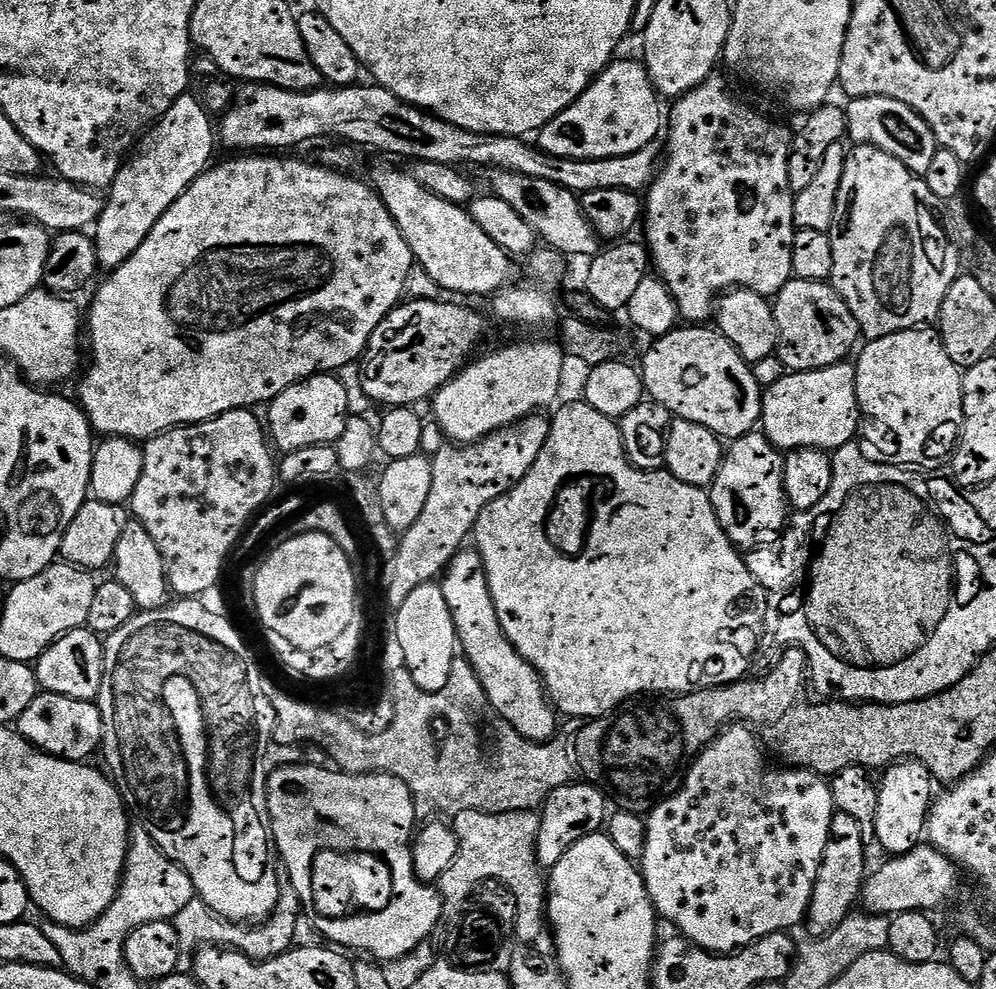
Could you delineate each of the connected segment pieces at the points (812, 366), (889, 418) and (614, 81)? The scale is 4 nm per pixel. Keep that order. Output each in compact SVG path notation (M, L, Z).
M791 279L774 298L774 318L778 326L778 355L788 372L818 370L847 361L862 333L854 314L831 283Z
M928 326L907 328L877 340L868 340L865 345L855 366L866 458L879 460L882 464L920 466L916 464L932 464L943 456L944 459L951 457L964 424L964 378L950 354L946 354L939 331Z
M613 59L569 108L562 110L562 114L540 129L540 151L575 160L618 158L622 154L634 154L634 150L642 150L642 146L657 139L659 132L661 135L661 101L647 68L639 59L620 59Z

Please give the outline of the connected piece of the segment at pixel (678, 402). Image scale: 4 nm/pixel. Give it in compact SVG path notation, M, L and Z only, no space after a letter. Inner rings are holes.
M677 326L664 336L655 337L649 344L652 345L644 356L642 367L644 390L651 399L662 402L673 417L698 422L728 442L742 438L761 423L760 411L764 401L761 386L752 373L752 365L744 361L738 349L715 327Z

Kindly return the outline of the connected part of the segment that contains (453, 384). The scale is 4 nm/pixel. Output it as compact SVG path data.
M555 339L552 340L508 344L486 353L481 360L476 358L465 364L464 369L430 400L436 415L433 416L435 423L439 424L445 437L458 444L472 444L499 428L508 428L539 413L547 404L555 405L560 383L564 380L566 353Z

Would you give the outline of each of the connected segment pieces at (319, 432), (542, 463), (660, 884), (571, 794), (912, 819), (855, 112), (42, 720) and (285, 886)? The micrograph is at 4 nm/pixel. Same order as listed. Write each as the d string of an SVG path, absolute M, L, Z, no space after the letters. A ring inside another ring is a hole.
M332 374L311 376L308 380L290 386L267 405L266 428L270 440L281 453L302 450L319 444L335 445L346 430L350 415L346 402L346 390L339 378ZM277 444L277 445L276 445Z
M583 402L562 404L555 409L556 417L551 417L546 446L542 446L526 478L502 494L502 498L490 502L490 506L482 510L474 529L474 540L481 544L479 547L485 553L496 555L500 572L504 575L505 584L498 588L496 609L506 638L510 638L514 650L518 650L520 657L538 672L552 707L557 713L564 715L565 712L568 718L606 716L617 711L625 702L645 694L698 692L702 688L718 688L745 679L749 675L752 655L758 652L761 643L765 612L770 608L770 592L759 584L758 578L747 568L741 549L732 543L726 530L722 530L711 495L705 489L674 478L667 470L643 472L641 468L635 468L624 453L617 421L606 414L598 414L594 406Z
M733 723L725 727L720 735L711 744L707 744L700 751L699 756L688 765L678 791L664 797L659 804L650 809L646 816L644 852L640 856L638 867L644 876L644 885L648 891L648 897L652 899L652 904L656 908L656 915L661 921L669 920L676 927L673 929L679 935L685 936L687 940L713 954L731 954L775 932L792 930L799 920L801 923L807 917L808 903L812 900L818 870L822 866L822 858L828 845L832 813L836 811L836 804L832 801L831 783L816 772L808 771L807 768L799 766L771 768L767 759L769 760L769 757L757 733L743 723Z
M560 782L544 800L539 809L540 825L536 837L536 862L541 869L551 870L555 864L578 842L587 836L595 836L605 827L610 804L595 784L587 782Z
M898 760L895 764L883 769L878 780L878 814L876 815L876 844L884 847L888 854L901 856L914 850L921 843L926 832L928 809L934 799L934 781L927 766L920 760Z
M867 96L857 100L849 99L846 104L848 117L847 139L853 145L869 144L878 150L886 150L898 162L902 162L910 171L923 178L930 161L938 147L934 138L934 130L919 116L913 108L906 106L906 102L894 102L894 98L881 96Z
M41 691L22 710L22 714L14 722L15 731L20 733L26 742L40 748L46 754L57 756L63 760L88 762L92 755L101 751L104 743L104 727L99 703L78 698L66 698L62 694Z
M282 864L277 865L273 871L278 876L280 896L274 910L265 921L249 925L222 919L216 912L210 910L210 906L206 906L206 902L198 898L186 902L186 906L178 910L178 914L171 922L174 930L178 930L181 951L179 971L191 973L194 968L193 953L205 946L233 948L247 954L252 960L259 961L269 960L293 947L294 931L296 931L296 922L302 915L302 905L297 891L294 890L293 882L290 880L289 871Z

